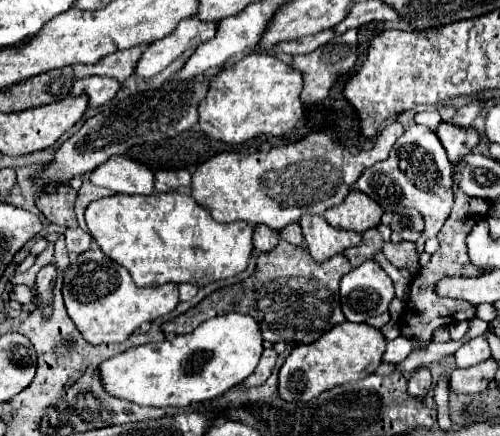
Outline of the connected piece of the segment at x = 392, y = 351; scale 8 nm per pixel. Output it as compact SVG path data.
M398 336L396 340L390 340L390 342L388 342L382 360L384 360L384 362L398 364L398 362L402 362L410 352L412 352L412 342L410 342L408 338Z

